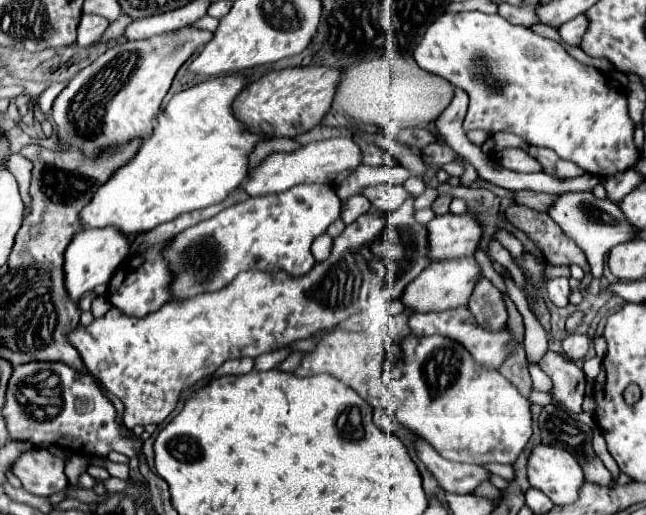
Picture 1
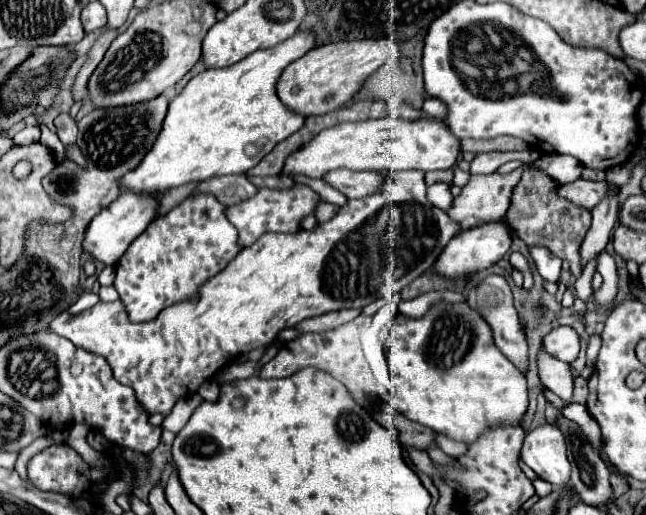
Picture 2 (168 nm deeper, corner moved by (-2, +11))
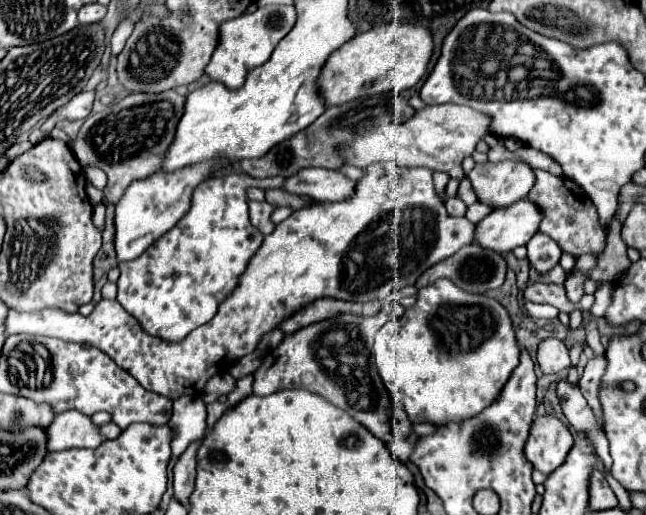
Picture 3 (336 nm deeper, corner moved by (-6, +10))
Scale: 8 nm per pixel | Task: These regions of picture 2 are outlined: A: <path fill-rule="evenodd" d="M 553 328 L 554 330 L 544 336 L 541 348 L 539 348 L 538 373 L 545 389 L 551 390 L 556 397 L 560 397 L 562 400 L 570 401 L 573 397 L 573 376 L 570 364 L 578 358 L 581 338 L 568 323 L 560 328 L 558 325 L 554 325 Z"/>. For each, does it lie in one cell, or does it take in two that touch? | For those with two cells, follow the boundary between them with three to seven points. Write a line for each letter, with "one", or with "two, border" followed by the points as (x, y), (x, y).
A: two, border (542, 346), (542, 349), (549, 355), (565, 361), (569, 365)

